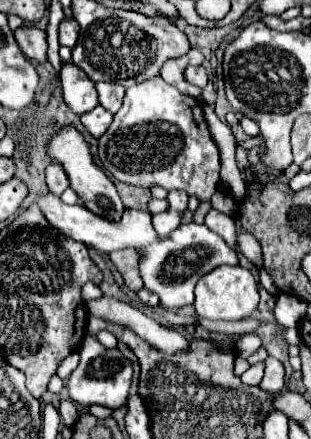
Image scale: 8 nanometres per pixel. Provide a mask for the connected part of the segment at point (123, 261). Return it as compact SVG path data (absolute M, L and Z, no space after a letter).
M133 248L113 254L113 264L119 268L125 284L135 292L139 288L143 288L143 280L139 276L139 262L141 262L141 252L133 250Z

